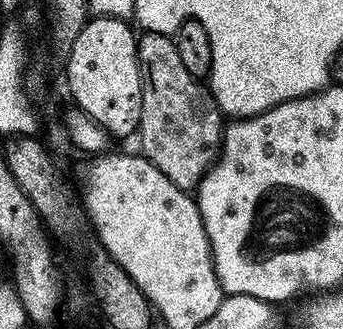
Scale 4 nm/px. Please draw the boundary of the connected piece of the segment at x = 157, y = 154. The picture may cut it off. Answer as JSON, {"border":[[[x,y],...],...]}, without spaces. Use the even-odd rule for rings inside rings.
{"border":[[[144,31],[136,40],[136,52],[142,77],[139,150],[144,158],[162,169],[178,189],[191,192],[220,154],[220,141],[226,126],[220,106],[203,82],[186,73],[178,58],[178,49],[172,44],[172,35]]]}

